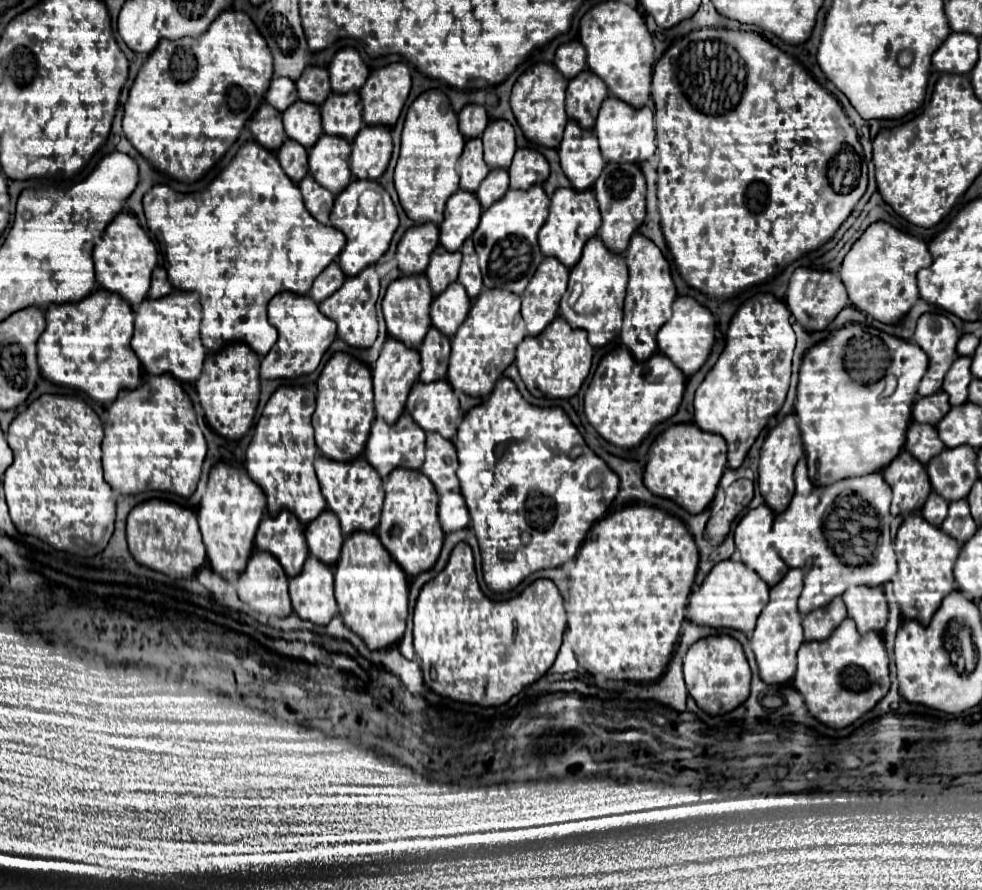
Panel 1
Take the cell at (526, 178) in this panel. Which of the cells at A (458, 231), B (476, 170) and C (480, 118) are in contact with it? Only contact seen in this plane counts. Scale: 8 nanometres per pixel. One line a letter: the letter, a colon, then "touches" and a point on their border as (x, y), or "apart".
A: apart
B: apart
C: apart

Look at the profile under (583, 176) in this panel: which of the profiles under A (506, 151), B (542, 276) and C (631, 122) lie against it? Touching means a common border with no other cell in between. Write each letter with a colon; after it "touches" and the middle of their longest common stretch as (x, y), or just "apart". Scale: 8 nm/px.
A: apart
B: apart
C: touches (598, 145)

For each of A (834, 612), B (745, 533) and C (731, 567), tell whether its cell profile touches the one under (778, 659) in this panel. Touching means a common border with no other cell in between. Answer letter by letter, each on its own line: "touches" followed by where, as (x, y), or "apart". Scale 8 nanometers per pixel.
A: touches (802, 629)
B: touches (781, 578)
C: touches (761, 611)

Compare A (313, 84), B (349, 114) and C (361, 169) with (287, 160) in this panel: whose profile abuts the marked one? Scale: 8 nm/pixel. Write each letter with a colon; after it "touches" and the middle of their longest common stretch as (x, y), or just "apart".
A: apart
B: apart
C: apart

